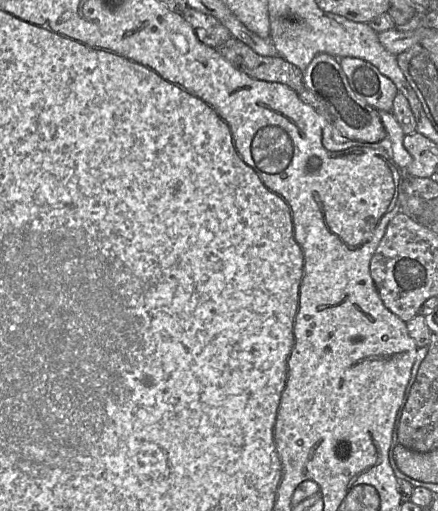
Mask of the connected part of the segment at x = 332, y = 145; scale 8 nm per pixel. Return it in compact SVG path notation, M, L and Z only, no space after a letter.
M327 53L317 54L303 71L303 82L304 88L317 94L326 103L329 130L323 123L322 142L327 149L342 151L355 146L385 149L401 169L406 169L412 162L412 156L403 145L405 134L393 114L370 106L355 94L338 58Z

